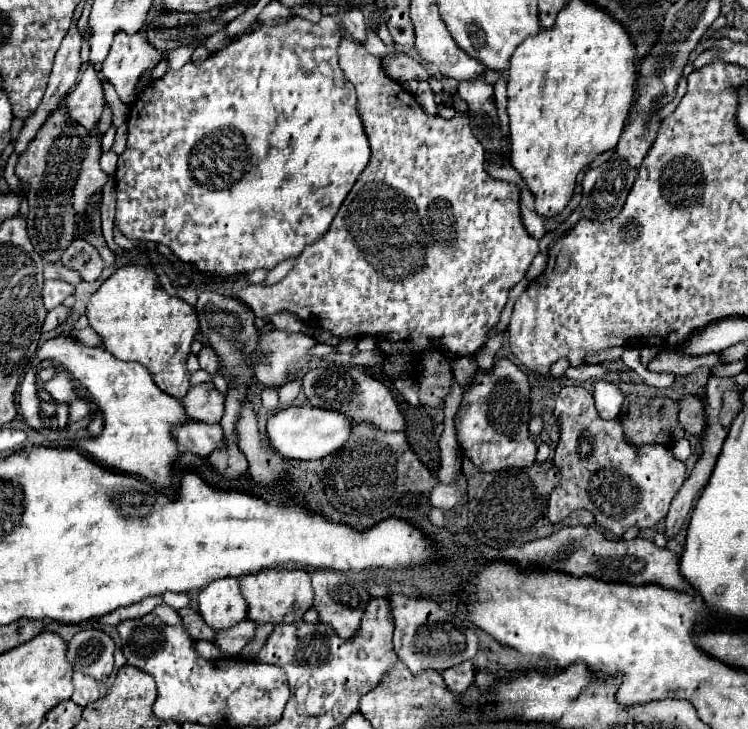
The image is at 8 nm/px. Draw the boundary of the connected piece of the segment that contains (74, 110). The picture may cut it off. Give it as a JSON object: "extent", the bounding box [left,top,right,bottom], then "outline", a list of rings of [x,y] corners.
{"extent":[63,66,105,130],"outline":[[[89,66],[83,72],[83,78],[77,84],[77,88],[67,94],[63,106],[67,110],[67,116],[73,122],[89,130],[89,128],[95,128],[95,124],[99,122],[103,104],[105,104],[105,96],[103,96],[101,80],[97,78],[97,72]]]}

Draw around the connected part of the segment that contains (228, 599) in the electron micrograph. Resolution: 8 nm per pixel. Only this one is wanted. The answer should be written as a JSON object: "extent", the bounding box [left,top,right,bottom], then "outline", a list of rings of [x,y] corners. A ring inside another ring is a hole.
{"extent":[199,580,247,630],"outline":[[[213,580],[199,594],[199,612],[215,630],[227,630],[247,618],[247,602],[239,592],[239,580]]]}

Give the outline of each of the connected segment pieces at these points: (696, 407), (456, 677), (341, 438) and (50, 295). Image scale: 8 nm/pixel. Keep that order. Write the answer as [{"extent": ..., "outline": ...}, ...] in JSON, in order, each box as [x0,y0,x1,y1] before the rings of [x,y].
[{"extent":[679,396,707,438],"outline":[[[687,396],[687,398],[679,400],[679,404],[681,404],[679,422],[683,424],[683,428],[689,434],[701,438],[705,432],[705,426],[707,426],[705,424],[705,404],[695,396]]]},{"extent":[441,662,475,694],"outline":[[[463,662],[455,668],[447,668],[447,672],[441,672],[441,674],[443,674],[447,688],[451,688],[451,692],[455,692],[455,694],[461,694],[473,684],[475,668],[471,662]]]},{"extent":[267,406,351,460],"outline":[[[291,406],[279,410],[267,420],[267,438],[273,450],[289,460],[319,460],[339,450],[351,436],[351,420],[339,412],[321,410],[313,406]]]},{"extent":[43,280,75,310],"outline":[[[45,280],[43,286],[43,302],[47,310],[53,310],[55,306],[63,304],[63,300],[67,296],[71,296],[75,292],[73,284],[67,284],[65,280]]]}]

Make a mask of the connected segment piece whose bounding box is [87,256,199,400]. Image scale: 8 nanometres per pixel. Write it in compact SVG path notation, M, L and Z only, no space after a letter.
M147 256L137 258L139 262L133 266L125 266L121 270L117 270L89 300L87 304L87 318L89 318L89 326L101 336L103 340L103 348L109 350L113 356L117 356L119 360L133 360L139 362L141 366L145 366L151 376L153 382L165 392L171 394L175 398L183 398L189 390L189 374L187 374L187 356L191 352L191 342L195 338L195 334L199 332L199 324L197 324L197 314L195 310L183 302L181 298L173 298L169 296L161 286L159 286L159 278L157 274L147 268L143 262L147 260Z

